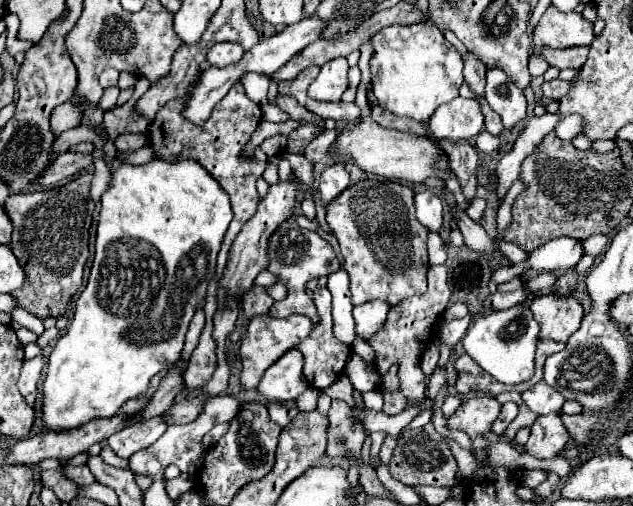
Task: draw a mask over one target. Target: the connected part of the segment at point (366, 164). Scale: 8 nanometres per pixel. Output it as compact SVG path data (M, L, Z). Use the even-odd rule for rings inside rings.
M368 40L364 46L360 46L360 70L362 70L362 82L360 82L360 90L356 96L356 104L360 106L362 114L360 114L360 122L350 126L348 130L342 130L338 134L338 138L334 140L334 144L330 146L332 150L332 158L334 162L356 162L360 166L360 170L368 172L368 174L376 174L388 180L402 180L402 182L424 182L428 176L436 176L440 178L440 172L436 168L432 168L436 164L436 152L438 152L438 144L432 138L424 138L424 136L414 136L408 132L398 132L398 130L388 130L380 124L376 124L370 118L370 104L366 100L366 82L370 80L370 58L372 58L372 40Z

